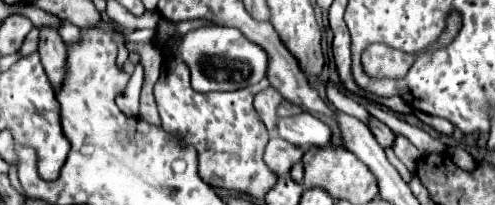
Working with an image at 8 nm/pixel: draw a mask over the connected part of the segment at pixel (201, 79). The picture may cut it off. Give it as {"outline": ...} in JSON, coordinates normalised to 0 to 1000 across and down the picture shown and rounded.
{"outline":[[[406,127],[382,146],[349,224],[349,254],[374,293],[386,341],[386,420],[394,449],[455,449],[483,439],[527,400],[539,371],[543,273],[539,254],[507,205],[491,156],[467,127]]]}

